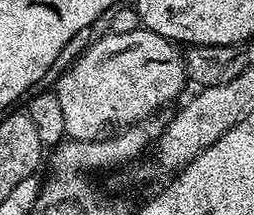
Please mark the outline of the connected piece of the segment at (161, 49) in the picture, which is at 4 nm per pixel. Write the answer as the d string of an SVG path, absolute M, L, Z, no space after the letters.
M137 29L138 31L118 31L115 35L106 35L103 39L95 38L90 46L82 52L81 55L75 59L74 64L63 71L61 75L57 76L56 85L53 84L52 90L56 101L60 101L60 110L64 116L64 129L66 130L66 139L76 139L81 143L89 143L91 141L98 141L103 138L111 129L125 129L131 125L141 124L142 119L149 117L153 111L161 109L165 103L170 103L182 91L182 86L187 86L188 80L186 77L186 61L183 52L180 50L179 44L160 37L160 33L155 31L147 31L145 29Z

